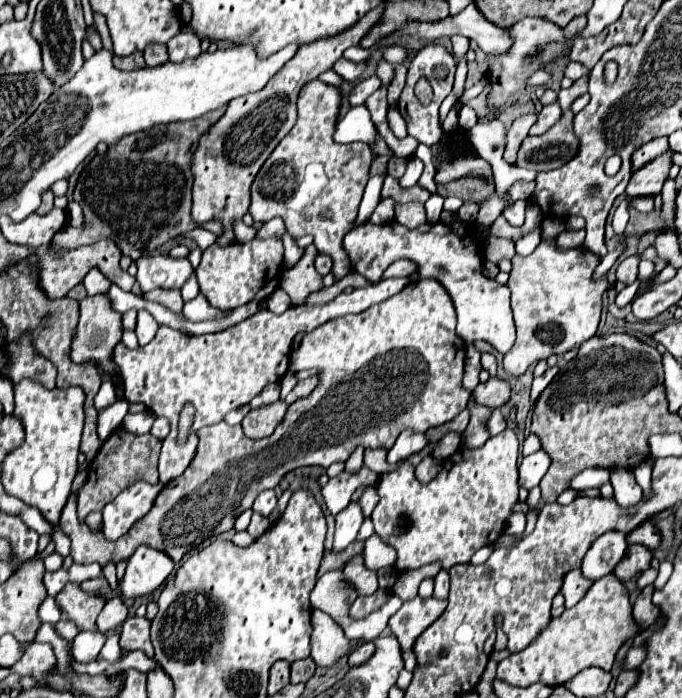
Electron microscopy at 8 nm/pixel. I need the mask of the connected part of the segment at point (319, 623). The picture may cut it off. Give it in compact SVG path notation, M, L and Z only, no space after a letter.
M320 610L312 612L312 626L312 660L318 666L332 666L358 644L356 640L348 640L342 628Z

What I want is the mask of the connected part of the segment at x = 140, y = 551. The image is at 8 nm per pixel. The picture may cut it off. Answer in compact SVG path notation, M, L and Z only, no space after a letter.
M140 546L130 556L124 580L118 584L126 598L152 594L174 570L174 562L160 550Z

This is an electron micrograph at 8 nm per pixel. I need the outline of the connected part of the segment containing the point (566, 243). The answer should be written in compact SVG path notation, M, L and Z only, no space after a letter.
M564 230L558 234L558 248L578 248L584 242L584 230Z

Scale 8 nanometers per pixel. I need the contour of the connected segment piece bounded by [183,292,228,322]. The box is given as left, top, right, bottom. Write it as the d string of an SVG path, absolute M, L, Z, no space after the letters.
M199 292L195 300L185 303L183 314L190 321L200 322L212 320L212 318L222 318L222 316L226 316L228 312L220 312L220 310L216 310L216 308L210 308L210 304L206 300L206 297Z

